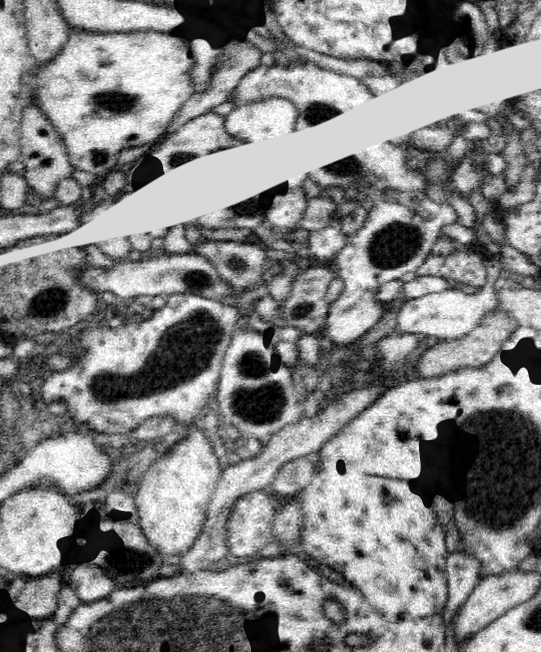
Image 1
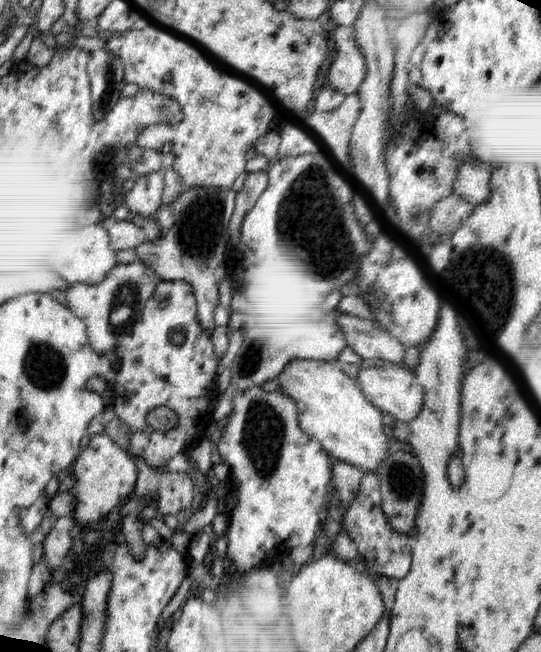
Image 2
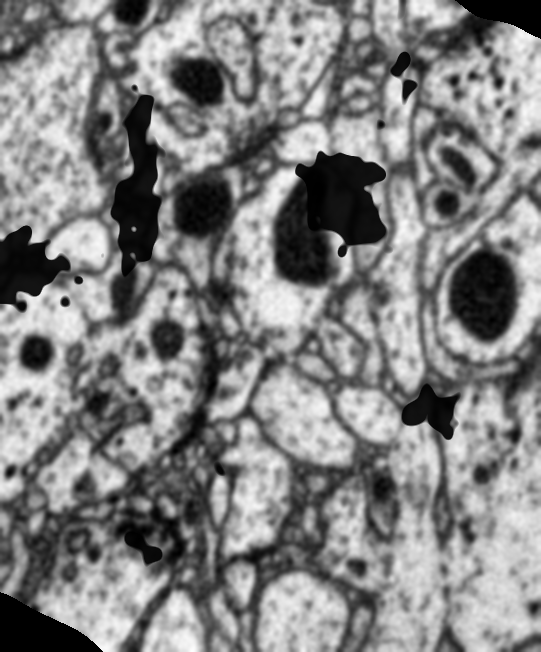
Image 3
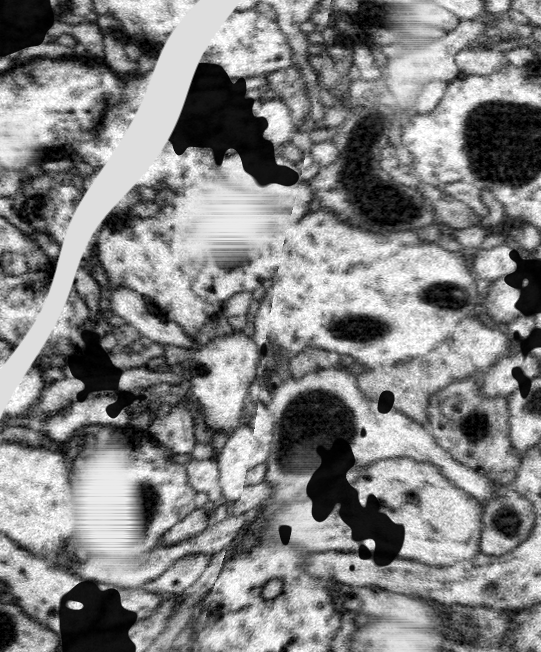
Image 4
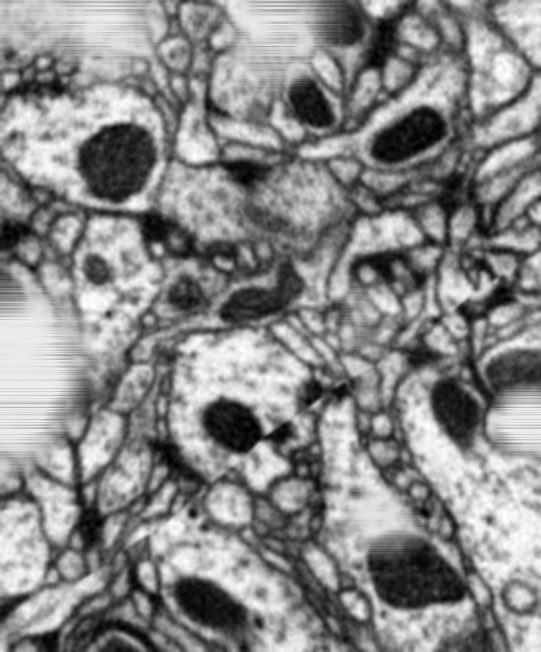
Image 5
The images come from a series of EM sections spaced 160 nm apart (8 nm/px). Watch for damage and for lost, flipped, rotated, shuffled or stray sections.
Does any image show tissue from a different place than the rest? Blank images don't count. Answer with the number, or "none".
5

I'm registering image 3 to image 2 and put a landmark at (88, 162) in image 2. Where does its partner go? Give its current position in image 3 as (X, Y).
(95, 154)

